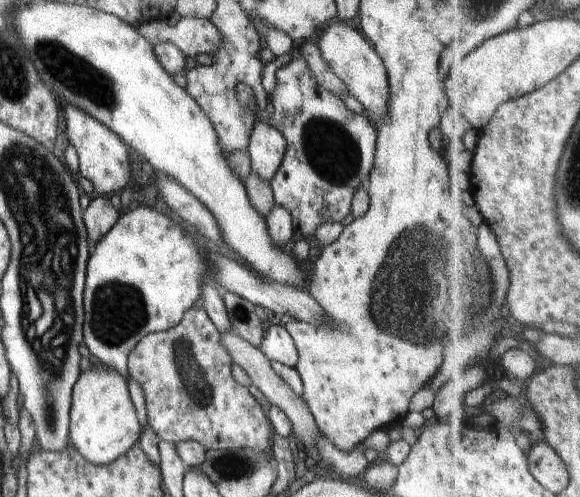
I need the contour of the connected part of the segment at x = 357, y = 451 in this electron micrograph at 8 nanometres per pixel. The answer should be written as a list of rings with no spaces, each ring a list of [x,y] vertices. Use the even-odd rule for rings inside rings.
[[[321,434],[317,444],[318,452],[315,457],[324,460],[328,466],[340,474],[341,479],[348,480],[366,470],[370,463],[365,457],[364,447],[358,446],[349,453],[338,450],[326,437]]]

